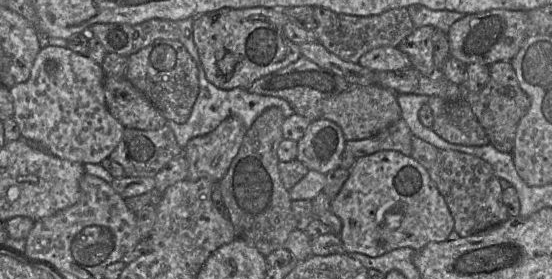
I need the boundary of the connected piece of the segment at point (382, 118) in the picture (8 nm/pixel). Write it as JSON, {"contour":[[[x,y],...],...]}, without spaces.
{"contour":[[[377,85],[351,86],[346,92],[321,101],[322,118],[336,123],[346,141],[358,141],[372,137],[399,121],[401,109],[396,94]]]}

